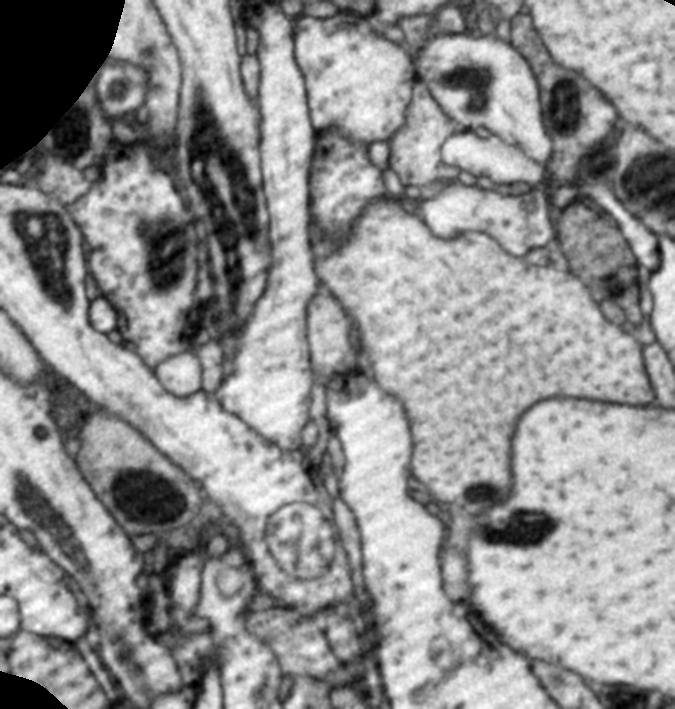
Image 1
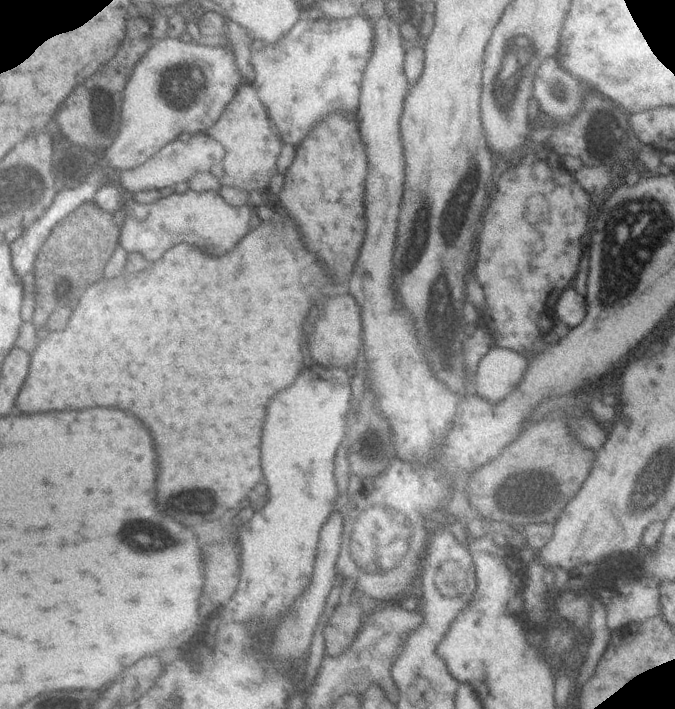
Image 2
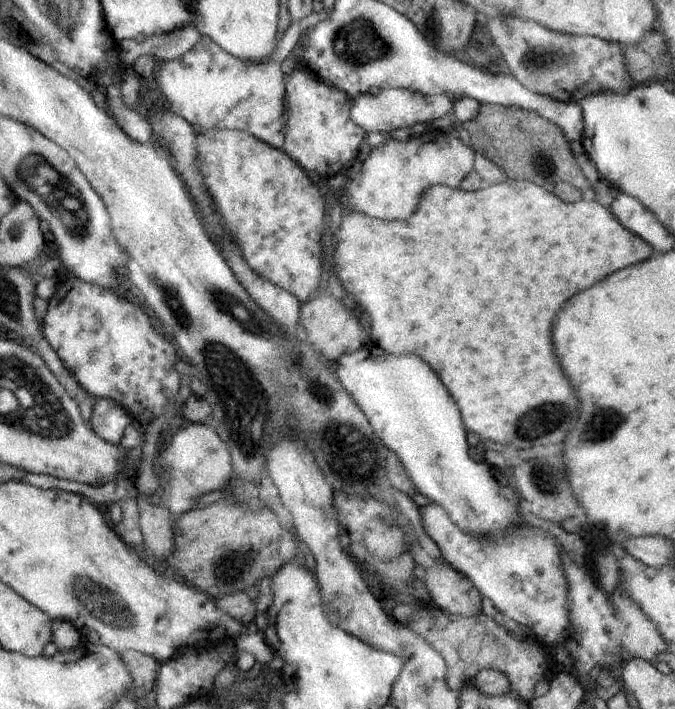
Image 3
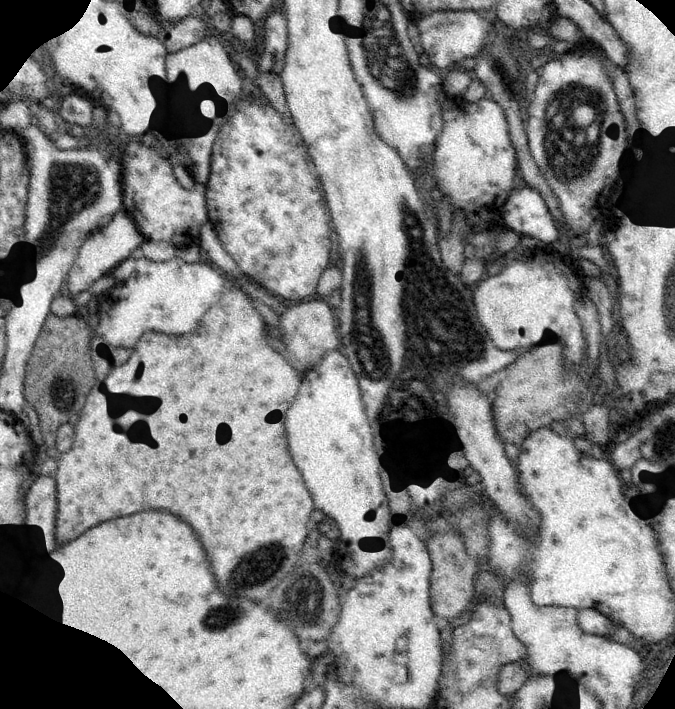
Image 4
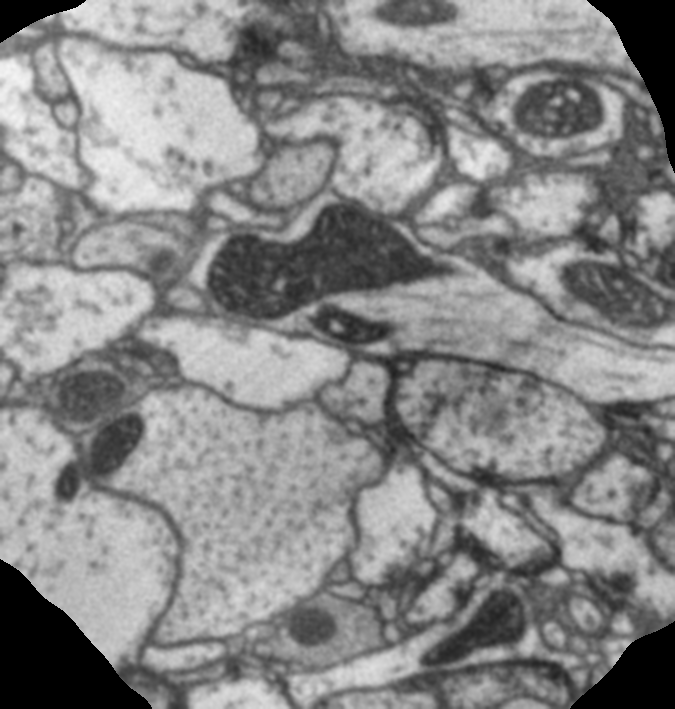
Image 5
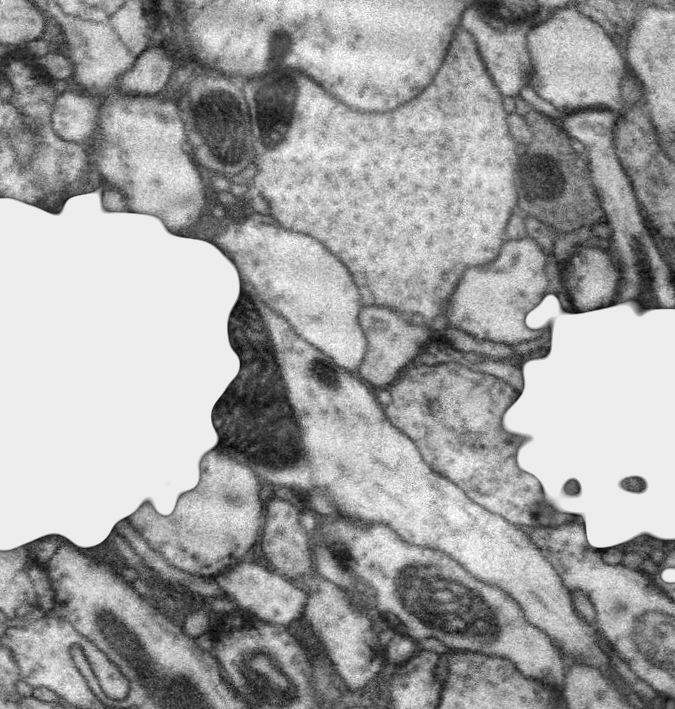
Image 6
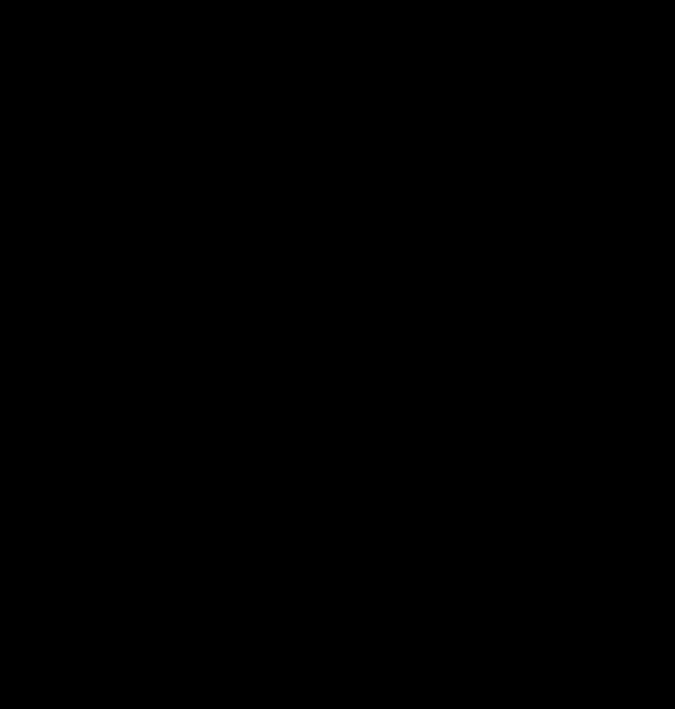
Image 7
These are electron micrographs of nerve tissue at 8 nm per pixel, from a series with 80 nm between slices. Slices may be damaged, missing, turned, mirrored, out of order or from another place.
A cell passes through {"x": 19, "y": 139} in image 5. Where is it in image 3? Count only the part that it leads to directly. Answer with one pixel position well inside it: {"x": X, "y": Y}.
{"x": 428, "y": 706}

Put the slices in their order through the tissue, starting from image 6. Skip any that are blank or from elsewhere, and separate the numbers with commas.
6, 5, 4, 3, 2, 1

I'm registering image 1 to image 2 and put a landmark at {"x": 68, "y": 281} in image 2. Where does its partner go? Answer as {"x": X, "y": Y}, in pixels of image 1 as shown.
{"x": 604, "y": 272}

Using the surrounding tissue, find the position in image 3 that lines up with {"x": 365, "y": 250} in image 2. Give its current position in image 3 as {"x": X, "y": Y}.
{"x": 264, "y": 275}

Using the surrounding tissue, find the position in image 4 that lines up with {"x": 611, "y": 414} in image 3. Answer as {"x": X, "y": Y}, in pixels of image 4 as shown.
{"x": 217, "y": 608}

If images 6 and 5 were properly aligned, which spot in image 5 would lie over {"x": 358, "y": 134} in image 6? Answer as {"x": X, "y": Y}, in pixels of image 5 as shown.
{"x": 172, "y": 502}

